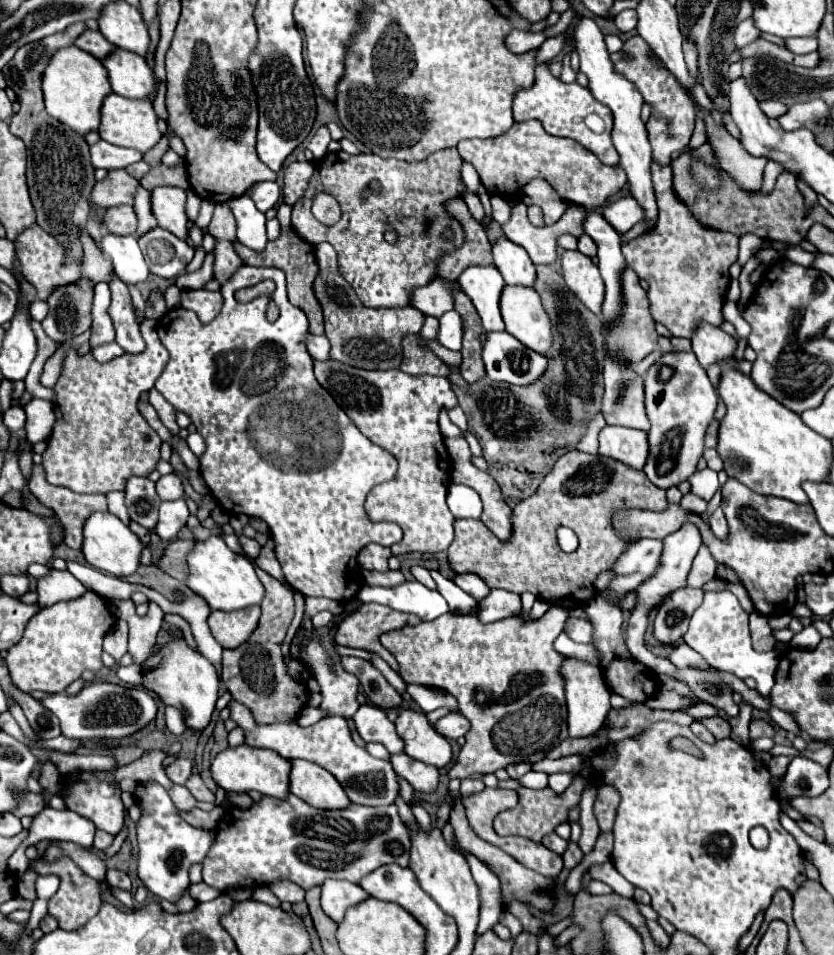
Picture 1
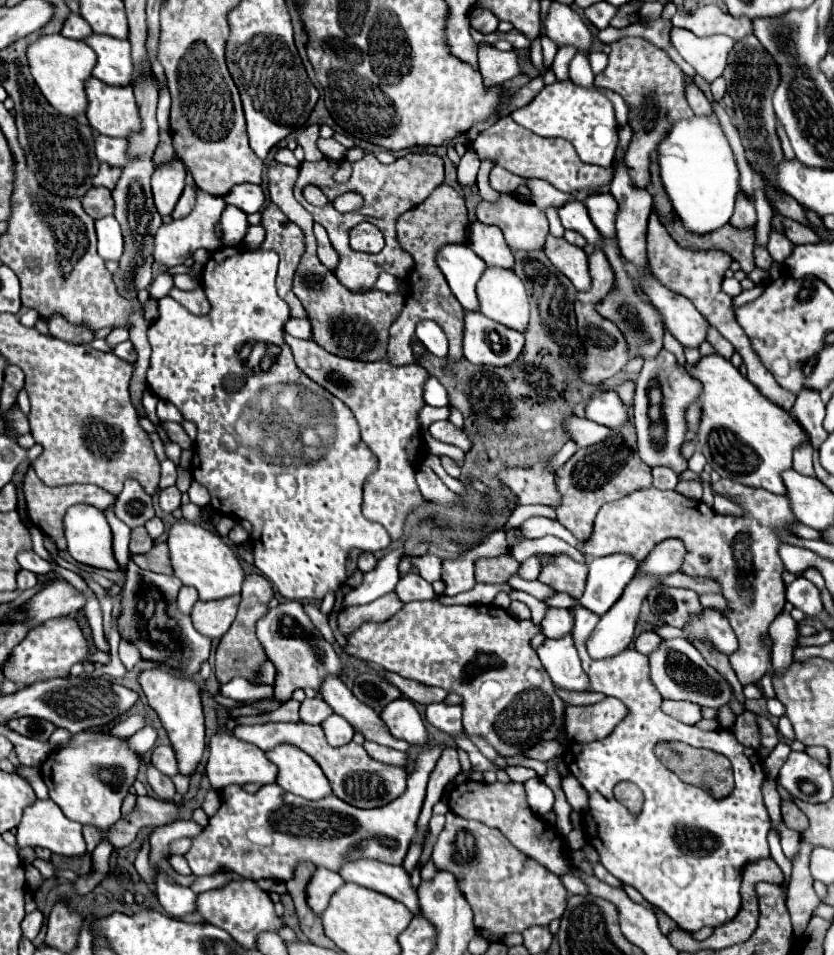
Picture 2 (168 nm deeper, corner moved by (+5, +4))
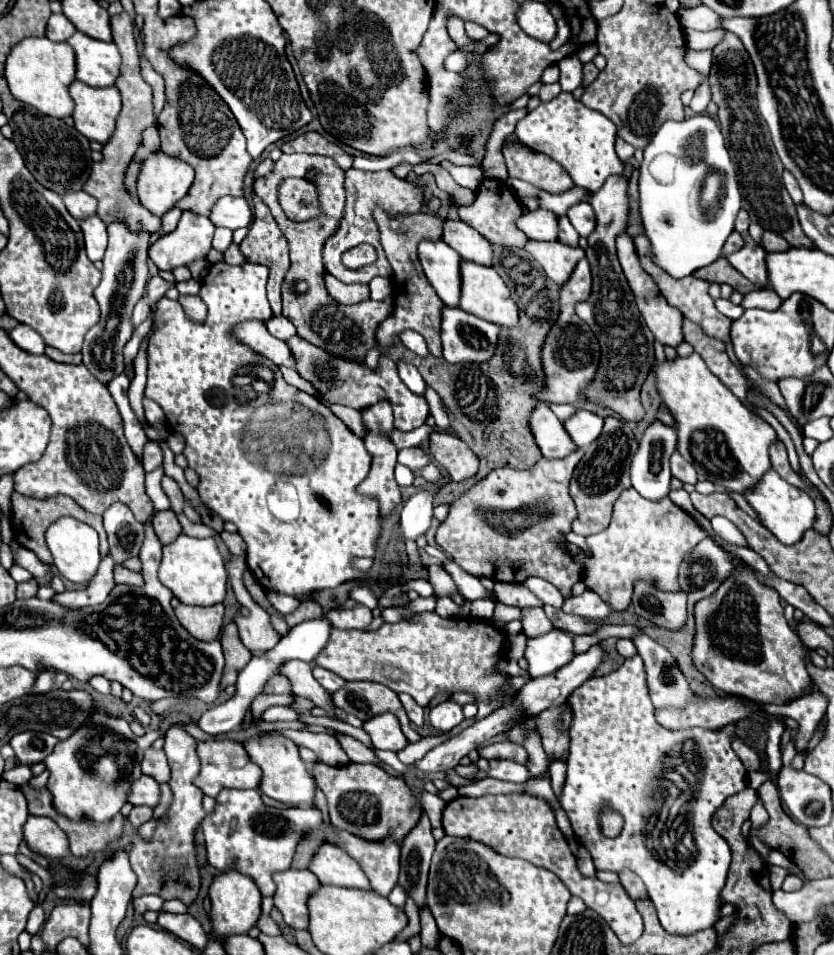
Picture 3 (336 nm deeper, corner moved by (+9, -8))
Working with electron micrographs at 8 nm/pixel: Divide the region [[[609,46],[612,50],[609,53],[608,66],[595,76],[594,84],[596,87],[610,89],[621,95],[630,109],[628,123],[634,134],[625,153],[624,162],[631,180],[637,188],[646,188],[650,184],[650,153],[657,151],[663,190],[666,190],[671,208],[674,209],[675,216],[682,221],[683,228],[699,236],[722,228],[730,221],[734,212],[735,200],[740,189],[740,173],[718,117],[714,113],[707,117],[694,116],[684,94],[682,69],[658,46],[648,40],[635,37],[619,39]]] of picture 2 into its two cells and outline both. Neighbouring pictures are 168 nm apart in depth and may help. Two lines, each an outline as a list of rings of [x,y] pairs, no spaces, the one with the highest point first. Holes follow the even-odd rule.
[[[627,37],[609,44],[611,51],[606,69],[595,76],[596,87],[618,93],[630,109],[628,123],[634,130],[624,156],[631,180],[637,188],[646,188],[651,181],[650,153],[657,151],[671,126],[682,118],[694,116],[684,94],[683,71],[666,52],[650,41]]]
[[[714,113],[675,122],[658,146],[657,153],[663,190],[687,232],[703,236],[730,221],[740,189],[740,173],[728,138]]]

